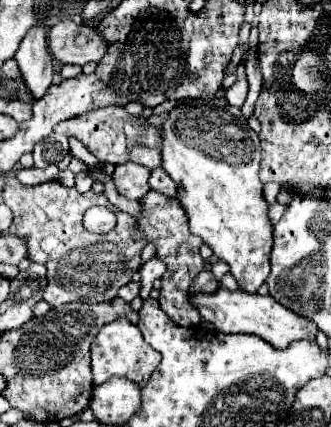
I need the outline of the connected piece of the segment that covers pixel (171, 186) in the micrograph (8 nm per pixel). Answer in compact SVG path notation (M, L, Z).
M161 167L151 169L151 179L149 179L149 183L151 183L151 189L153 189L153 191L159 191L159 193L163 193L163 195L167 195L167 197L175 197L177 185L173 183L173 179L171 179Z

